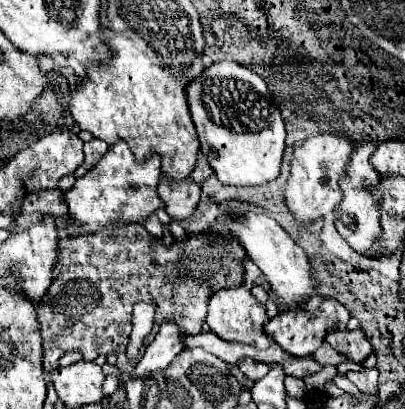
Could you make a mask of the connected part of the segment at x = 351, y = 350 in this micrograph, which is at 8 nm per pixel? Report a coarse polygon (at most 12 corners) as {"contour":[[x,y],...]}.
{"contour":[[329,330],[325,342],[361,364],[373,350],[363,330]]}

